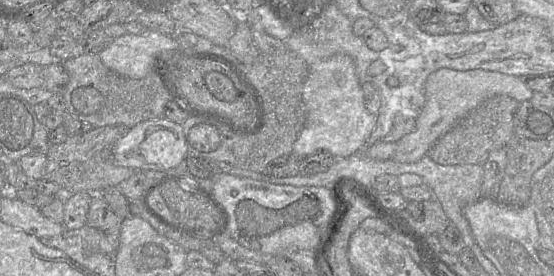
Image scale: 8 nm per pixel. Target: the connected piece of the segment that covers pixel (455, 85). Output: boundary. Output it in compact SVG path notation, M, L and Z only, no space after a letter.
M438 69L426 80L425 104L417 118L415 129L396 142L396 151L391 159L399 163L418 162L439 138L488 98L506 95L518 102L523 102L530 100L533 93L534 91L525 84L523 79L517 76L484 69L466 71Z

